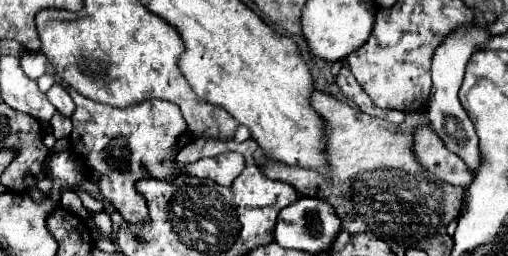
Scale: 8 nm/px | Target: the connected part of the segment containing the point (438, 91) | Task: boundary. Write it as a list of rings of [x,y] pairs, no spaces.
[[[479,26],[453,32],[447,38],[447,42],[443,42],[435,50],[433,66],[431,66],[431,72],[433,72],[433,90],[431,90],[429,108],[427,108],[429,122],[435,128],[435,132],[439,134],[439,138],[447,144],[447,148],[451,152],[455,152],[467,164],[469,172],[473,172],[473,174],[479,170],[479,164],[483,164],[483,158],[481,158],[481,152],[479,152],[479,138],[475,134],[475,126],[471,124],[467,112],[463,110],[463,106],[459,102],[459,88],[461,88],[465,66],[467,66],[471,54],[477,50],[479,44],[483,44],[489,38],[491,38],[491,34],[485,28],[479,28]]]

